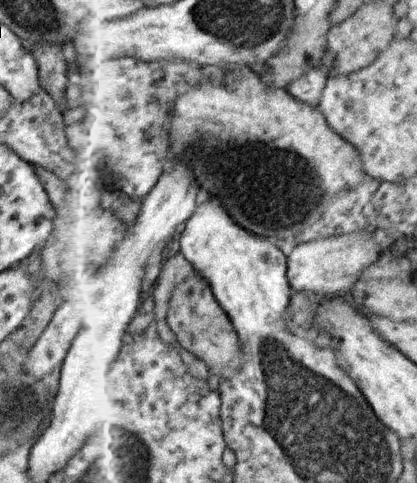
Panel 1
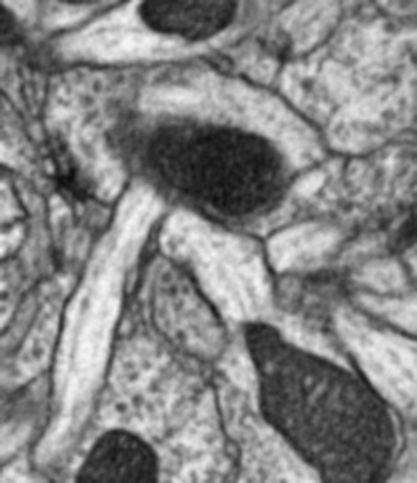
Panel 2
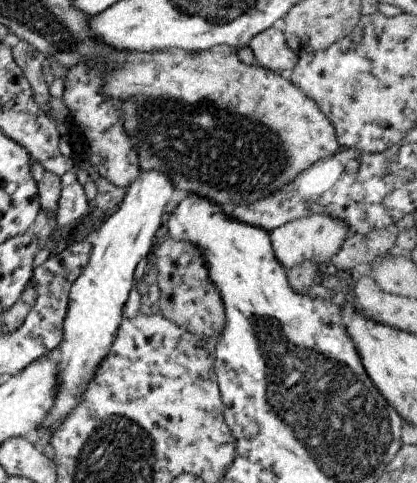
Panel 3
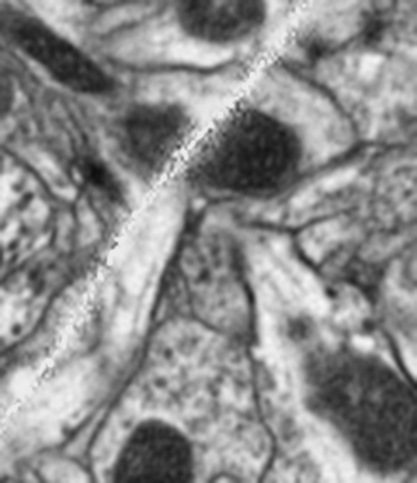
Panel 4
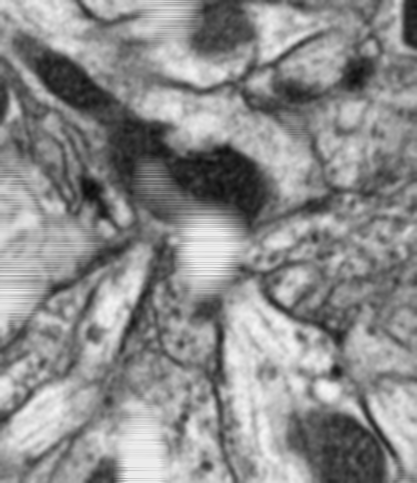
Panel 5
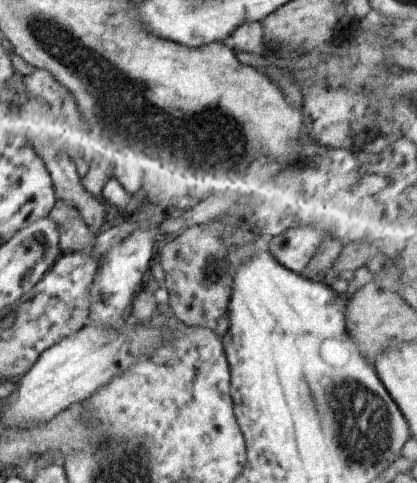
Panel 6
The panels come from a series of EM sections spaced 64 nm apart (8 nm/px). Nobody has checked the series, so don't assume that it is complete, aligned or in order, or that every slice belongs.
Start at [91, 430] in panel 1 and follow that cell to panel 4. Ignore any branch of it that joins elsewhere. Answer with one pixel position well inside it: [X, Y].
[132, 294]

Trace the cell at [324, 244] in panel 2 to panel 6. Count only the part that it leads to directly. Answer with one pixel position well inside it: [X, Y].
[294, 250]

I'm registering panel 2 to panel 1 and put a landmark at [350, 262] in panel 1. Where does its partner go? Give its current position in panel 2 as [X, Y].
[328, 240]

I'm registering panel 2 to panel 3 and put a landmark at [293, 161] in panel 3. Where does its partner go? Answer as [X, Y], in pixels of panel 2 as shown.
[279, 170]

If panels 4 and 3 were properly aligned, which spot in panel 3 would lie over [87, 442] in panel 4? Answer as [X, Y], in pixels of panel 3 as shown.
[50, 433]

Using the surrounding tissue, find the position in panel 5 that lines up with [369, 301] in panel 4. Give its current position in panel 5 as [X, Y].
[338, 347]

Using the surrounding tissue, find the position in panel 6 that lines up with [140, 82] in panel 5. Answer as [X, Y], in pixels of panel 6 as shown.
[129, 41]

